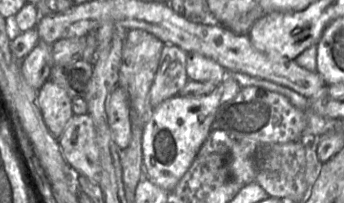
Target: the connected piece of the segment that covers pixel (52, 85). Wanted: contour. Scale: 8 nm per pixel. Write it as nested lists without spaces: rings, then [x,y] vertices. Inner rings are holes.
[[[48,79],[38,89],[37,104],[49,132],[59,138],[73,116],[71,97],[60,85]]]

